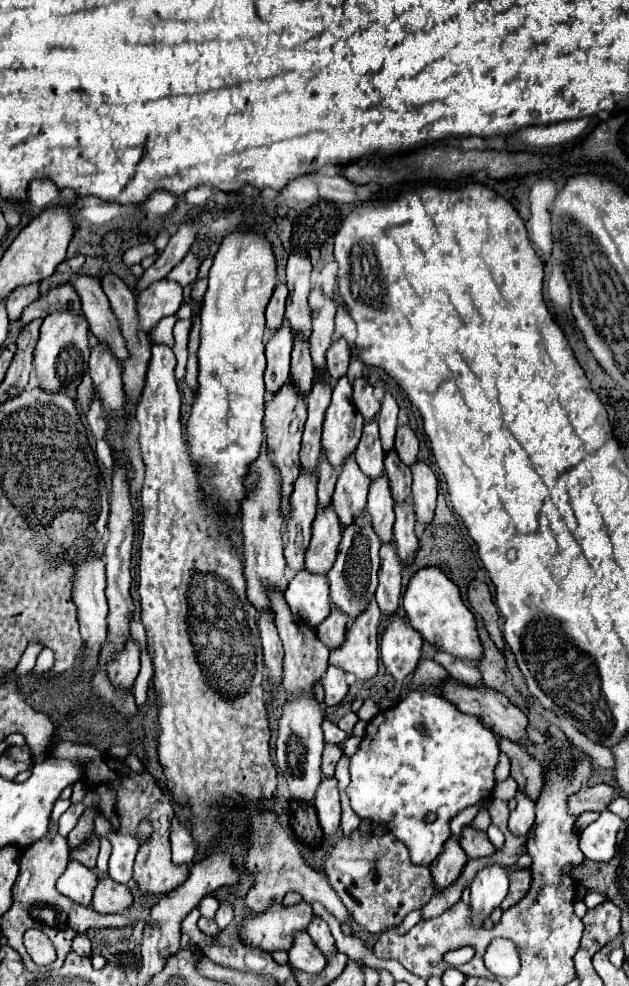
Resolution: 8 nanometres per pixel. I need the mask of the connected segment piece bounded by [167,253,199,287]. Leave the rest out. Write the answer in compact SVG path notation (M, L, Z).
M187 253L183 257L183 261L177 267L173 267L173 271L167 275L167 279L177 281L181 287L185 287L197 279L197 271L199 271L197 257L193 253Z

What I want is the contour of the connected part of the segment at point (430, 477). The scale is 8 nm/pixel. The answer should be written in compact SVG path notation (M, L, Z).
M423 461L411 467L413 471L413 507L417 515L417 523L423 527L433 521L435 515L435 501L437 501L437 477L435 471L425 465Z

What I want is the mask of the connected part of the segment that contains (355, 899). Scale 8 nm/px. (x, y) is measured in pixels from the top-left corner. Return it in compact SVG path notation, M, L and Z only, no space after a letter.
M355 831L351 837L341 837L333 845L331 853L325 857L325 873L327 873L331 887L341 897L343 905L349 909L355 921L361 927L365 927L369 933L383 933L399 925L411 911L421 909L435 895L433 877L431 877L429 867L419 867L411 863L407 847L401 841L397 841L391 833L385 833L383 837L363 837L359 831Z

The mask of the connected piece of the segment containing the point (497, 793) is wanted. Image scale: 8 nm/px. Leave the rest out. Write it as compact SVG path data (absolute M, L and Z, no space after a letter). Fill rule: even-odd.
M509 777L507 781L501 781L495 785L493 797L501 799L501 801L511 801L511 799L515 799L515 793L517 793L517 783Z

